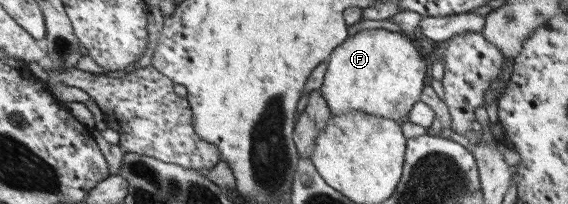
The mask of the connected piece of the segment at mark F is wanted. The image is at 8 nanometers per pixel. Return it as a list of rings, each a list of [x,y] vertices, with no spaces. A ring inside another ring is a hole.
[[[359,31],[350,35],[328,60],[320,90],[332,116],[340,117],[343,111],[361,110],[400,124],[421,99],[420,94],[424,94],[426,64],[412,42],[398,32]]]

